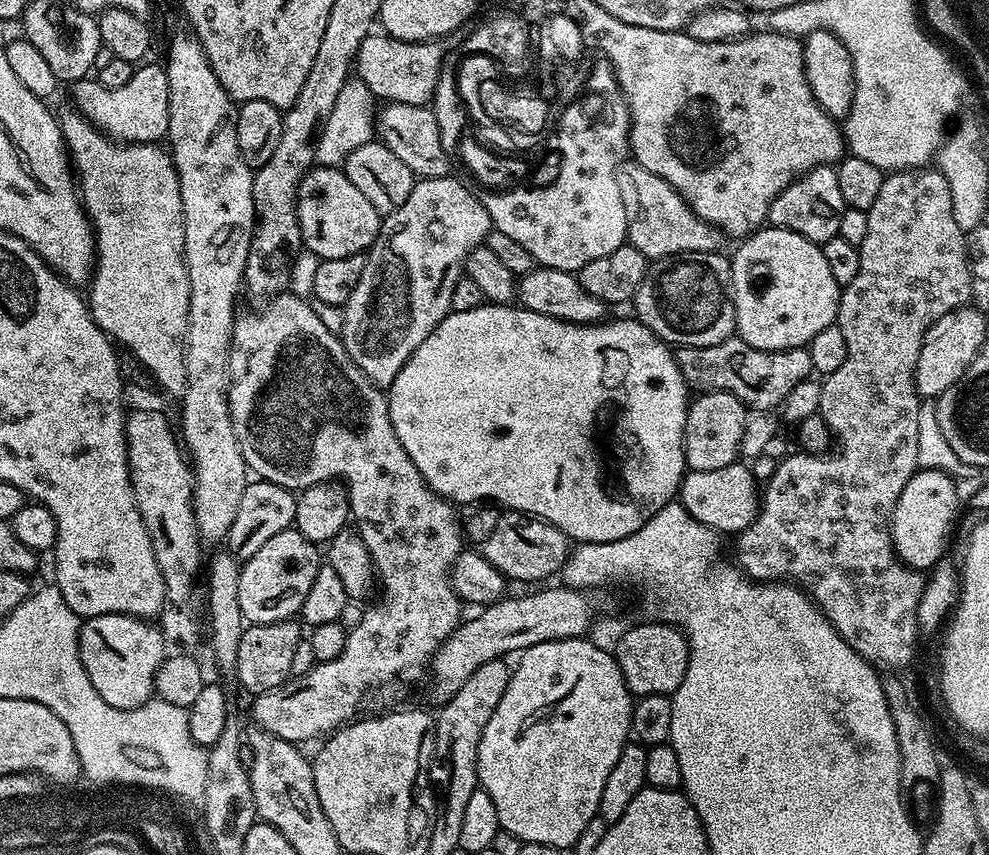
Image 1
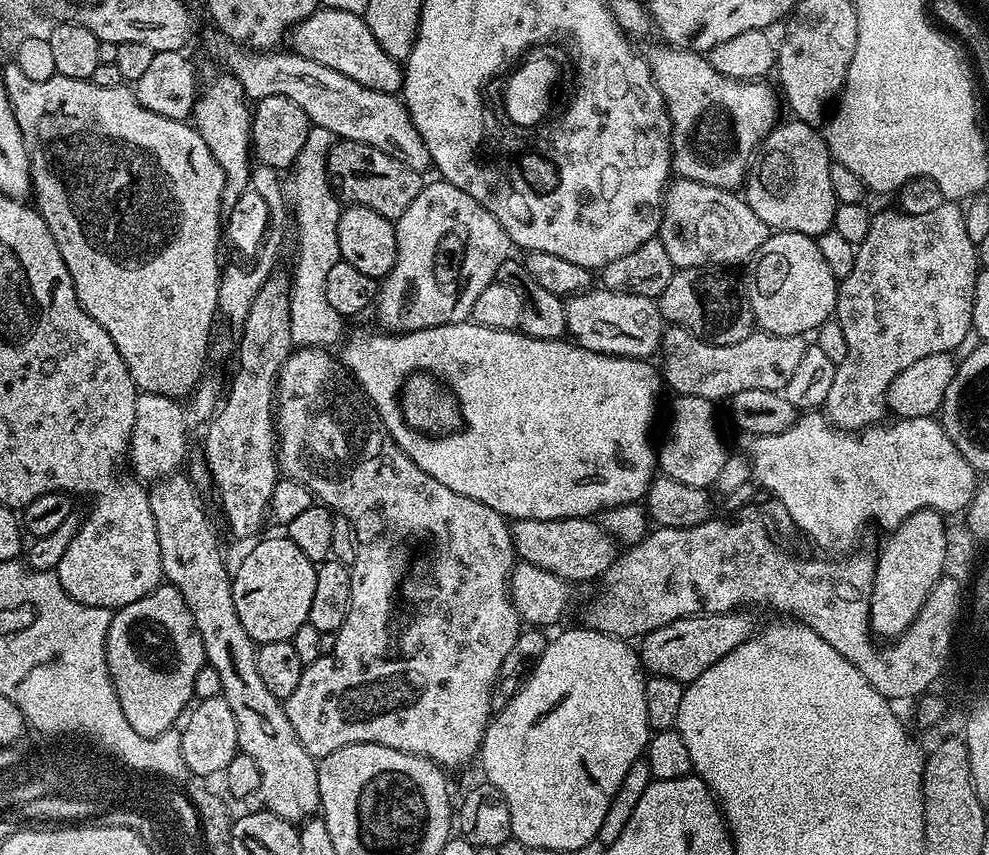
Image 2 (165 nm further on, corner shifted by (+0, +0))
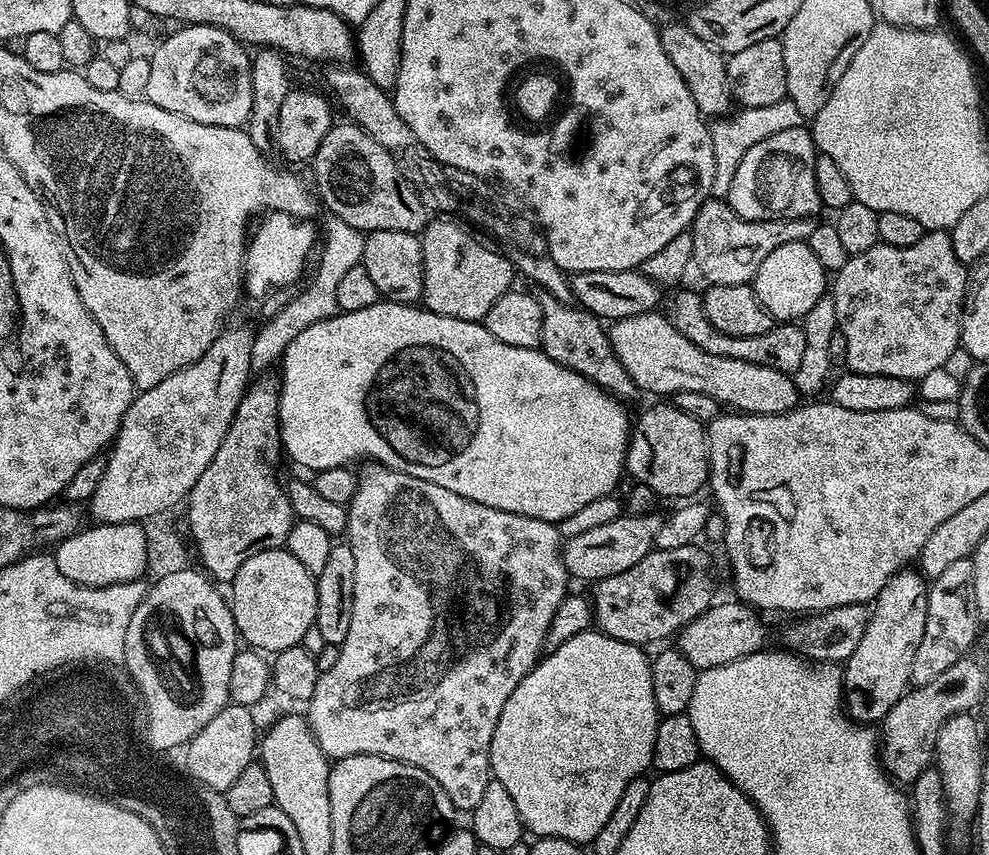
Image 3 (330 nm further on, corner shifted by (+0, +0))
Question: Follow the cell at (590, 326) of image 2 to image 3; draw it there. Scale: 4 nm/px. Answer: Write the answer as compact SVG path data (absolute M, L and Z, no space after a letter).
M662 312L622 318L607 329L614 354L641 393L653 392L656 398L671 398L682 390L690 390L690 394L710 394L721 406L754 416L782 414L801 403L800 391L789 373L770 370L754 362L706 354L685 338Z

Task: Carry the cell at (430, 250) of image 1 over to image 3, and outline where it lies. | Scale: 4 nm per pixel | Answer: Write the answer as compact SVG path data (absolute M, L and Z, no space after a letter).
M432 218L424 225L424 231L420 236L422 246L422 258L424 259L424 295L423 307L439 316L449 316L459 320L483 321L486 310L502 298L513 287L514 264L511 259L507 260L500 252L487 248L475 231L469 230L463 223L455 224L452 218Z

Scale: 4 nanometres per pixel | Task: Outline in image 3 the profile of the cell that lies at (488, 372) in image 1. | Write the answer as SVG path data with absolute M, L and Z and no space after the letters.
M381 302L374 306L366 306L366 310L340 312L335 316L326 318L322 322L314 322L314 326L306 326L306 330L302 330L302 334L298 334L298 338L294 338L294 342L290 342L290 346L286 346L282 357L283 364L284 373L279 373L278 376L280 381L280 442L282 452L285 457L288 455L294 463L301 464L304 468L309 468L309 473L312 474L322 470L330 470L331 468L343 468L351 465L353 463L351 460L375 462L384 464L387 468L392 468L396 472L410 474L414 478L422 478L426 482L434 482L438 486L446 486L446 490L454 490L454 494L462 494L462 498L470 498L474 502L482 502L482 506L494 506L494 510L506 510L507 512L522 514L530 518L559 522L570 518L570 514L575 514L578 510L582 510L582 506L586 506L589 502L598 502L598 498L613 495L617 491L616 483L619 482L620 475L623 477L626 472L630 416L628 420L627 414L624 413L625 405L617 397L613 396L611 392L605 392L603 388L598 387L594 382L590 382L582 374L578 374L566 366L558 366L558 362L554 362L554 358L550 358L545 352L540 351L539 348L506 346L506 342L498 342L498 338L494 338L494 334L490 334L490 330L486 330L483 323L475 320L459 320L449 316L439 316L428 311L423 306Z

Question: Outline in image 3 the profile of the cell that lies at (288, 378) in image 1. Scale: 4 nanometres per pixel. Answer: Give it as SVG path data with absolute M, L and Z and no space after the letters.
M368 462L361 468L364 469L359 469L354 498L346 505L348 510L346 543L354 550L354 610L350 610L350 631L339 644L340 657L338 663L331 670L321 672L318 678L318 687L314 689L314 698L310 698L306 702L306 708L308 708L306 719L314 738L318 742L318 746L324 751L329 761L335 762L347 756L385 756L387 760L397 760L403 764L418 766L418 770L426 770L426 774L430 774L430 778L434 778L434 782L438 782L438 786L442 786L442 790L446 790L446 794L453 806L461 813L468 814L478 806L489 780L493 779L492 767L490 766L490 742L494 738L494 726L498 726L498 718L502 715L502 706L506 706L506 698L510 698L510 694L514 694L514 686L518 686L518 682L522 682L522 678L526 678L529 670L541 659L542 653L545 651L544 639L546 638L547 628L550 626L559 604L563 602L565 596L570 592L570 587L568 587L570 577L564 565L560 530L553 521L530 518L506 510L494 510L494 506L482 506L482 502L474 502L470 498L462 498L462 494L454 494L454 490L446 490L446 486L438 486L434 482L426 482L422 478L414 478L410 474L396 472L392 468L387 468L384 464Z

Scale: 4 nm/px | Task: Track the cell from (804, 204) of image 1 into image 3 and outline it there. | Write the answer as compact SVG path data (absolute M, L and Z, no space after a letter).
M807 127L779 131L763 138L743 154L734 173L726 202L747 220L785 220L815 217L822 205L818 198L818 182L814 182L814 162L818 149Z

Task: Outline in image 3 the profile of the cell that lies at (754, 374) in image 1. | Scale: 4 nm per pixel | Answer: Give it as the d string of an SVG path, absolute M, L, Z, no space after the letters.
M680 292L672 300L670 311L672 325L683 334L694 346L698 346L706 354L722 358L736 358L742 362L754 362L758 366L768 366L770 370L795 374L798 366L802 366L802 357L806 350L806 334L803 327L796 322L780 322L766 334L758 334L754 338L734 338L714 330L710 318L706 318L704 297L697 292Z

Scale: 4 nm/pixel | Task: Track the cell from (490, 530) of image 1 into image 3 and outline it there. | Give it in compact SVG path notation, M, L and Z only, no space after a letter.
M651 511L640 516L622 514L614 518L614 522L606 522L606 526L594 526L594 530L585 530L583 534L567 537L563 541L562 551L569 577L576 579L577 576L578 579L589 582L605 580L642 562L642 558L646 558L646 554L656 548L661 517L652 515Z

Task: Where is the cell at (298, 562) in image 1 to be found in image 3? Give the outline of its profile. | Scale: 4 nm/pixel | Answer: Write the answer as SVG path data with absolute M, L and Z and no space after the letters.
M287 547L262 550L246 558L246 562L238 566L238 574L234 574L230 588L232 617L239 639L261 653L275 654L301 643L306 630L310 630L316 623L316 576L308 572L306 566L302 566L302 562L298 562L298 558L288 552Z

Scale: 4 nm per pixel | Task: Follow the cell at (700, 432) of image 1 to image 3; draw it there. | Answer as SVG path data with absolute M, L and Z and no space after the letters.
M656 402L640 417L635 417L628 437L626 472L637 484L644 484L657 497L692 498L708 479L708 434L698 418L690 418L671 402Z

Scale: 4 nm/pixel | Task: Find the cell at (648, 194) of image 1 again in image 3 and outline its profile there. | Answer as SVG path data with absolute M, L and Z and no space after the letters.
M710 198L692 219L692 258L695 267L700 267L708 275L709 285L748 284L755 280L758 266L766 262L770 253L786 242L808 241L810 234L814 234L816 223L811 216L785 220L747 220L734 214L734 210L723 199Z

